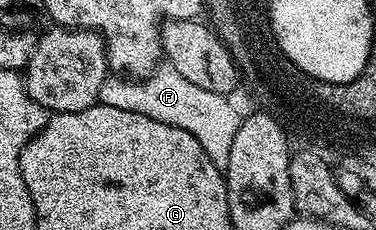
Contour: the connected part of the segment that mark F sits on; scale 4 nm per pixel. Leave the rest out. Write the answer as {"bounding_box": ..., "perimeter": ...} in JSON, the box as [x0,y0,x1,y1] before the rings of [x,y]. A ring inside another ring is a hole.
{"bounding_box":[99,65,242,169],"perimeter":[[[169,65],[153,71],[147,79],[109,77],[105,79],[99,97],[100,103],[114,109],[130,109],[130,113],[142,113],[142,117],[154,117],[154,121],[186,129],[186,133],[190,133],[190,137],[194,137],[198,145],[206,149],[206,157],[210,157],[210,161],[221,169],[228,166],[230,145],[234,145],[234,133],[239,132],[242,118],[241,112],[232,108],[230,100],[227,94],[211,92],[186,81]]]}

